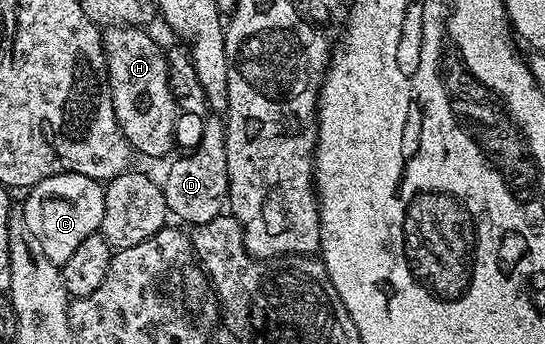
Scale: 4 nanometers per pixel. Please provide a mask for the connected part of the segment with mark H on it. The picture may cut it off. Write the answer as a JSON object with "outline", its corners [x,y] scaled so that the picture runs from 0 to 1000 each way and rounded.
{"outline":[[[198,73],[187,87],[196,227],[207,276],[207,323],[226,401],[250,448],[299,456],[323,430],[321,352],[332,326],[306,238],[306,157],[253,73]]]}

